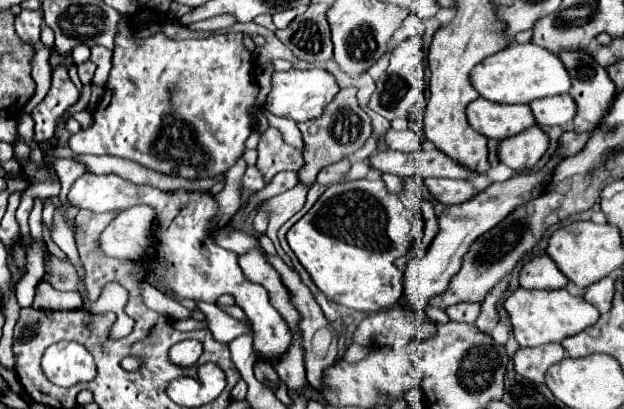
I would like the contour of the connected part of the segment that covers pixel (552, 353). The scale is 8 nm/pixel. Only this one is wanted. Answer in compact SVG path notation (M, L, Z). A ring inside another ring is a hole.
M549 343L549 345L541 345L541 347L521 347L515 357L515 371L523 377L527 377L529 381L537 381L543 383L545 381L545 373L551 365L555 365L557 361L565 359L565 349L559 343Z

